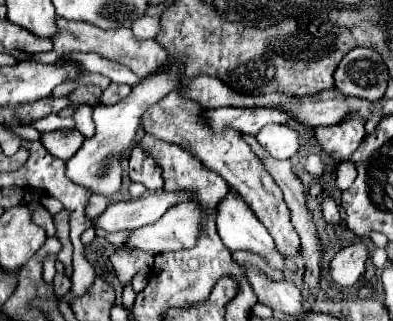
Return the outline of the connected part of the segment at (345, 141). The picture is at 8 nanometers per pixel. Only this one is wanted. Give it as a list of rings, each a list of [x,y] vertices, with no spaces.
[[[349,116],[349,120],[345,120],[345,124],[335,124],[335,126],[319,126],[315,128],[315,132],[319,132],[319,150],[321,154],[329,160],[329,158],[337,158],[337,160],[345,160],[345,156],[351,156],[363,136],[363,120],[361,116]]]

